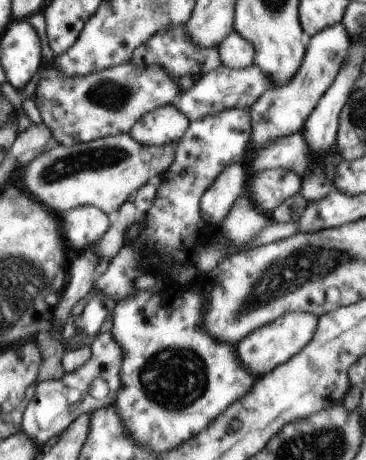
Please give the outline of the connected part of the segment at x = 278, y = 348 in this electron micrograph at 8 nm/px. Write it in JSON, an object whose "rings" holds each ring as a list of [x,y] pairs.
{"rings":[[[287,312],[278,320],[253,331],[251,335],[238,343],[236,348],[238,348],[239,360],[248,364],[248,368],[252,368],[254,374],[270,372],[272,368],[279,367],[291,360],[312,341],[318,326],[318,318],[319,316],[308,314],[308,312]]]}

